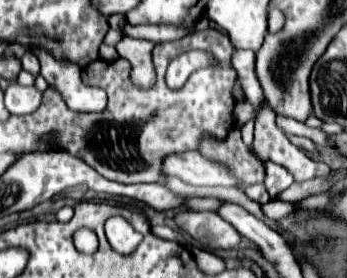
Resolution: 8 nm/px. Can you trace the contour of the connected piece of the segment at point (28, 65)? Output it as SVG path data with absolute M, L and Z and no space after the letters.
M27 50L23 56L21 56L21 64L23 64L23 70L27 72L33 72L33 74L39 74L39 62L37 62L37 56Z

